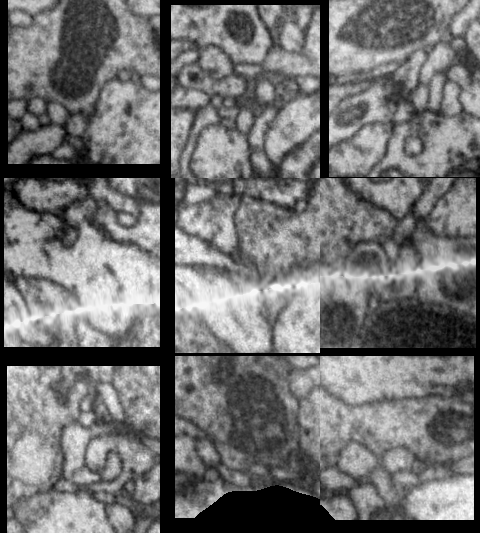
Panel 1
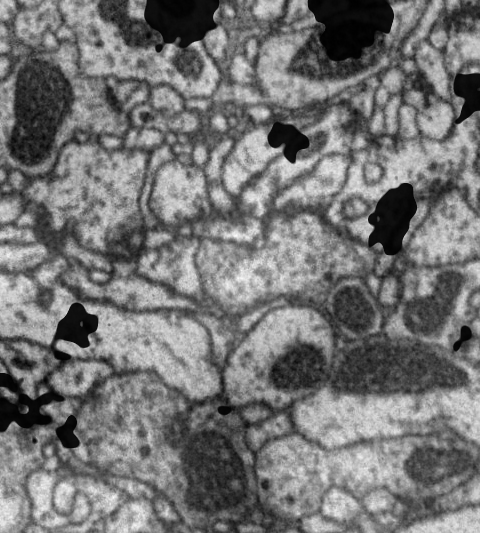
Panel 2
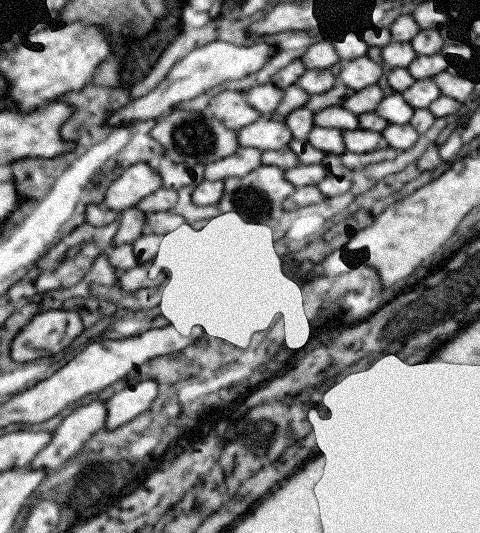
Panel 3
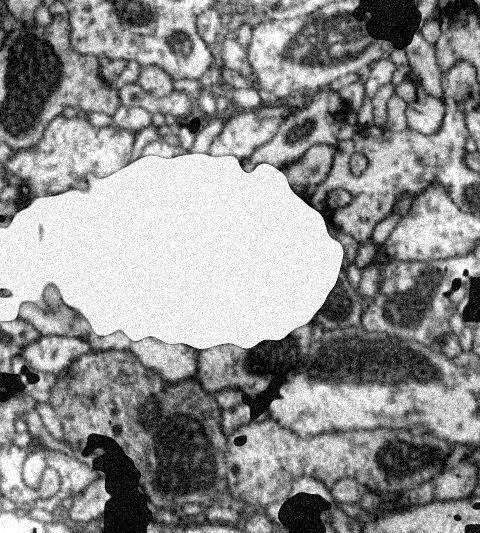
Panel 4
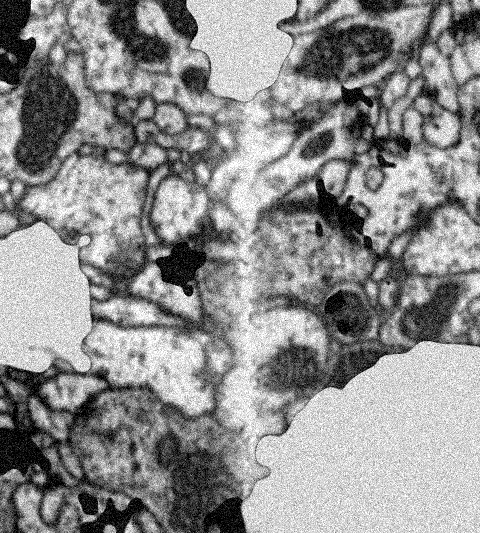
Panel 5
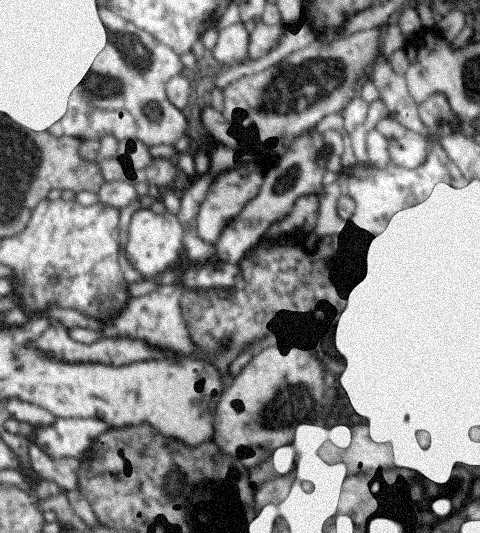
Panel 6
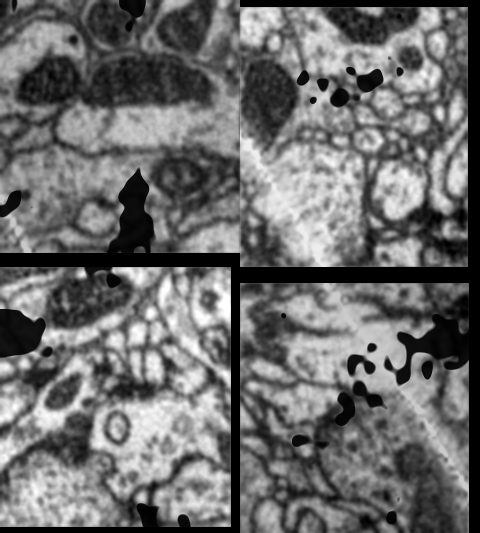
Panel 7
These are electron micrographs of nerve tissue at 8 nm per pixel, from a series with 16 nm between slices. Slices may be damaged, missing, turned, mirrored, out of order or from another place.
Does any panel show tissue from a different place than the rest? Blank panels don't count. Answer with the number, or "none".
3

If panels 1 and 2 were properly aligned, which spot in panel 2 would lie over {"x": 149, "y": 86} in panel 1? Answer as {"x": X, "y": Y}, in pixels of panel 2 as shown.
{"x": 107, "y": 146}

